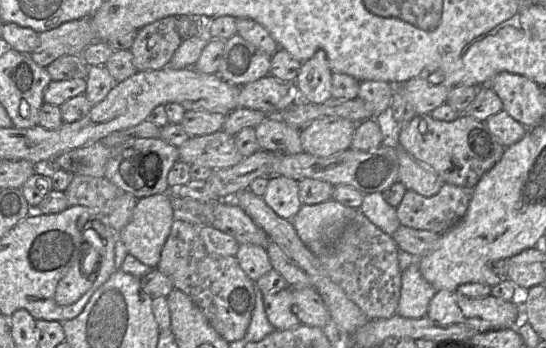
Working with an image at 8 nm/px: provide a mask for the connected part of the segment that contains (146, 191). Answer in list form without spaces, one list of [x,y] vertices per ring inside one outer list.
[[[160,138],[128,140],[122,145],[112,148],[105,178],[122,192],[130,193],[136,199],[166,194],[170,189],[167,176],[177,161],[179,161],[178,147],[168,144]]]

